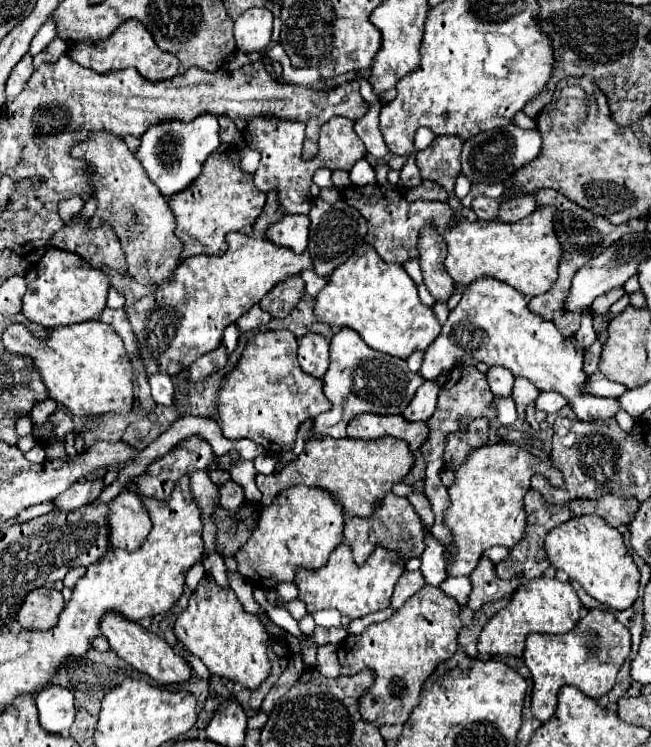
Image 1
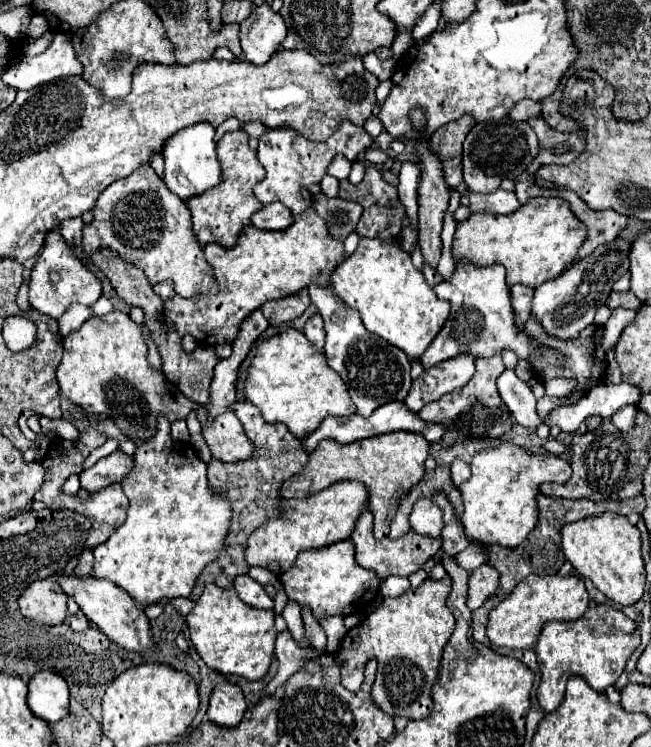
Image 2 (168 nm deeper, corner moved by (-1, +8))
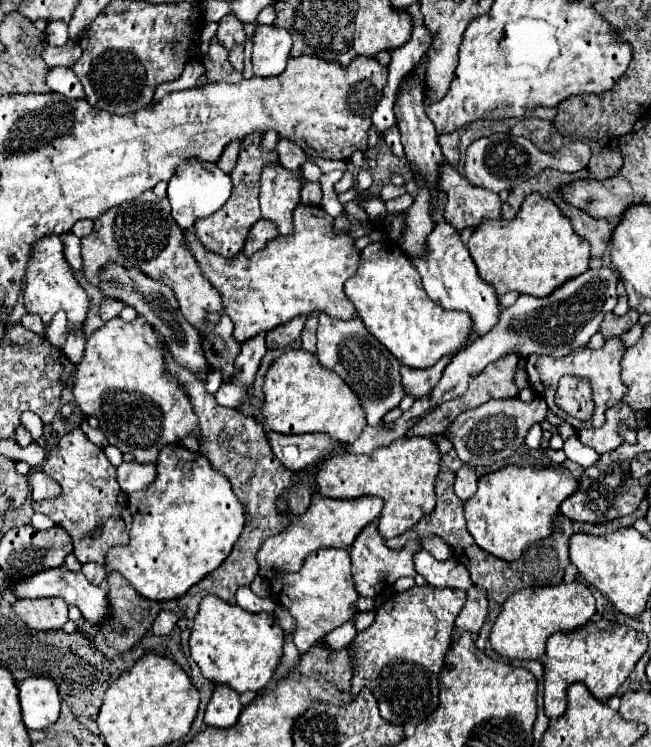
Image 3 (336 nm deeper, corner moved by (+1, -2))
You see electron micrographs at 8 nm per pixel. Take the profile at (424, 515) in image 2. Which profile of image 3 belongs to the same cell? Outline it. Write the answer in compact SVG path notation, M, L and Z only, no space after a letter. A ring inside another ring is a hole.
M426 536L426 538L422 538L420 544L422 544L422 548L426 548L436 560L446 560L446 558L452 556L450 546L448 546L442 538L438 538L438 536Z

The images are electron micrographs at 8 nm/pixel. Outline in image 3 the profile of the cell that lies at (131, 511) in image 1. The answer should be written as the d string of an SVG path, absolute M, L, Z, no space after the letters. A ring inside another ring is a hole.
M80 428L64 434L58 444L50 450L48 460L42 466L44 474L54 478L62 486L62 494L54 500L34 502L34 510L50 516L58 526L62 526L74 540L74 556L86 564L106 562L106 552L114 546L126 546L130 542L130 512L116 502L120 488L116 482L116 466L104 456L102 448L92 444ZM102 526L100 538L90 538L90 530Z

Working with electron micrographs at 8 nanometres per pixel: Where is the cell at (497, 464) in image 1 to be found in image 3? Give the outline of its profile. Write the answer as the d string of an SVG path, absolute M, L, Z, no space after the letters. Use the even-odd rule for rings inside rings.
M506 466L478 480L478 492L466 500L464 514L474 542L488 554L514 562L532 544L552 534L552 522L562 500L578 490L578 480L564 466Z

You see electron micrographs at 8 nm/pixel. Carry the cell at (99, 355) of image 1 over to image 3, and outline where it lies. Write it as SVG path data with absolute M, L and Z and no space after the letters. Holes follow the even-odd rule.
M142 316L134 318L134 322L122 322L122 320L120 320L120 324L118 324L118 318L108 320L102 328L98 328L98 330L88 338L88 342L86 342L86 352L84 352L84 356L82 356L82 362L76 366L76 380L74 380L74 390L72 390L72 392L74 392L74 402L80 406L80 410L82 410L86 416L96 416L96 418L100 420L100 430L106 434L108 442L110 442L112 446L120 448L122 452L132 452L138 462L156 462L158 452L160 452L164 446L176 444L178 440L182 440L182 438L184 438L186 434L190 434L190 432L198 432L198 420L196 420L196 416L194 416L190 398L186 396L184 388L182 388L174 378L166 376L164 366L166 366L166 360L164 360L162 342L160 342L156 330L154 330Z

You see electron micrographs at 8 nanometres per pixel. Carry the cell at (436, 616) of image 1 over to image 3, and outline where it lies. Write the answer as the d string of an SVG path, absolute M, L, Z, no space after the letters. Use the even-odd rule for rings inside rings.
M412 586L406 592L388 598L376 612L376 620L350 644L350 656L354 660L352 694L368 688L378 704L384 720L392 724L420 724L438 706L438 674L444 664L444 656L452 644L452 628L458 612L462 610L466 592L454 588L434 588L434 586Z

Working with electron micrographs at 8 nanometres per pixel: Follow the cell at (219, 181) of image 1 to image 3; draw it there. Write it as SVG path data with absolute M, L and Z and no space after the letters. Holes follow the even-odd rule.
M254 132L250 136L246 136L246 140L242 140L242 148L240 148L240 156L238 156L238 164L236 168L232 170L232 182L234 182L234 190L232 190L232 196L230 200L218 210L214 212L214 216L208 216L208 218L202 218L196 222L196 238L210 250L210 252L216 252L224 258L232 258L236 256L242 248L244 248L244 242L246 242L246 236L248 236L248 230L252 228L254 222L260 220L260 208L258 208L258 192L260 192L260 174L262 174L262 168L264 166L278 166L280 160L278 160L278 152L272 150L272 152L264 152L260 148L260 142L262 142L262 136L264 132Z

